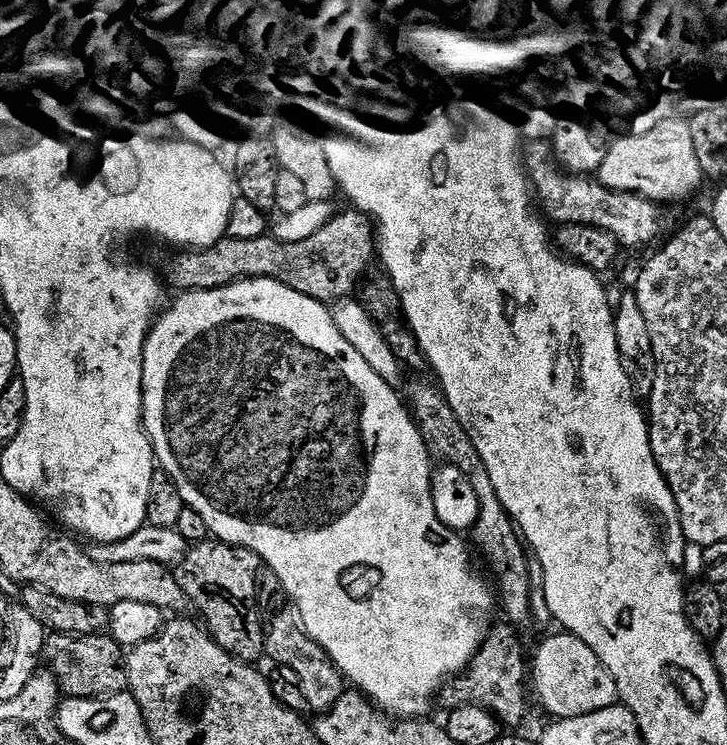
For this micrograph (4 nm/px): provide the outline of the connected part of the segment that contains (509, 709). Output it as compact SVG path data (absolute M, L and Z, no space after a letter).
M507 622L493 623L484 634L484 641L472 656L472 661L463 672L451 677L440 685L438 700L451 710L469 704L470 707L482 707L499 721L501 725L520 724L524 720L524 711L528 708L528 696L524 693L526 684L526 652L516 637L517 629Z

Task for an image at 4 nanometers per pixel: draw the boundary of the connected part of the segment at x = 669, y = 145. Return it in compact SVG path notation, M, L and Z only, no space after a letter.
M687 119L658 122L646 134L620 134L604 149L598 179L619 192L638 192L648 200L684 200L702 183Z

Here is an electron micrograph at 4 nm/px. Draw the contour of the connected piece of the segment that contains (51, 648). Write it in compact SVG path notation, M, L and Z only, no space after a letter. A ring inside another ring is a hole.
M53 632L45 639L42 653L47 671L56 678L57 689L69 696L112 696L128 686L124 669L126 652L122 645L104 632L91 632L75 636Z

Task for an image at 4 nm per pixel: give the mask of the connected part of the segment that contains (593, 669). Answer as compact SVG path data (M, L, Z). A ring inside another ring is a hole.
M563 630L546 637L537 646L536 653L533 656L531 653L530 680L536 683L536 696L552 718L590 714L590 710L602 710L618 700L614 678L602 666L598 654L586 642Z

